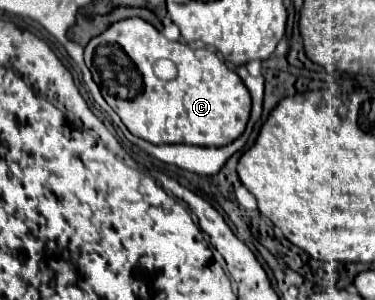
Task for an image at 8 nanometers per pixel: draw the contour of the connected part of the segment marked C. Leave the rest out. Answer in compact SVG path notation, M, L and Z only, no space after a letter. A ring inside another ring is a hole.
M139 17L117 21L111 27L107 27L101 35L93 37L85 47L85 65L89 67L93 81L99 85L103 99L121 117L123 125L135 137L141 137L149 143L187 143L203 147L221 147L235 141L249 121L251 97L235 71L227 69L227 65L209 49L193 49L187 43L167 41L151 23ZM157 59L175 61L177 77L171 81L161 81L153 73L153 61Z

